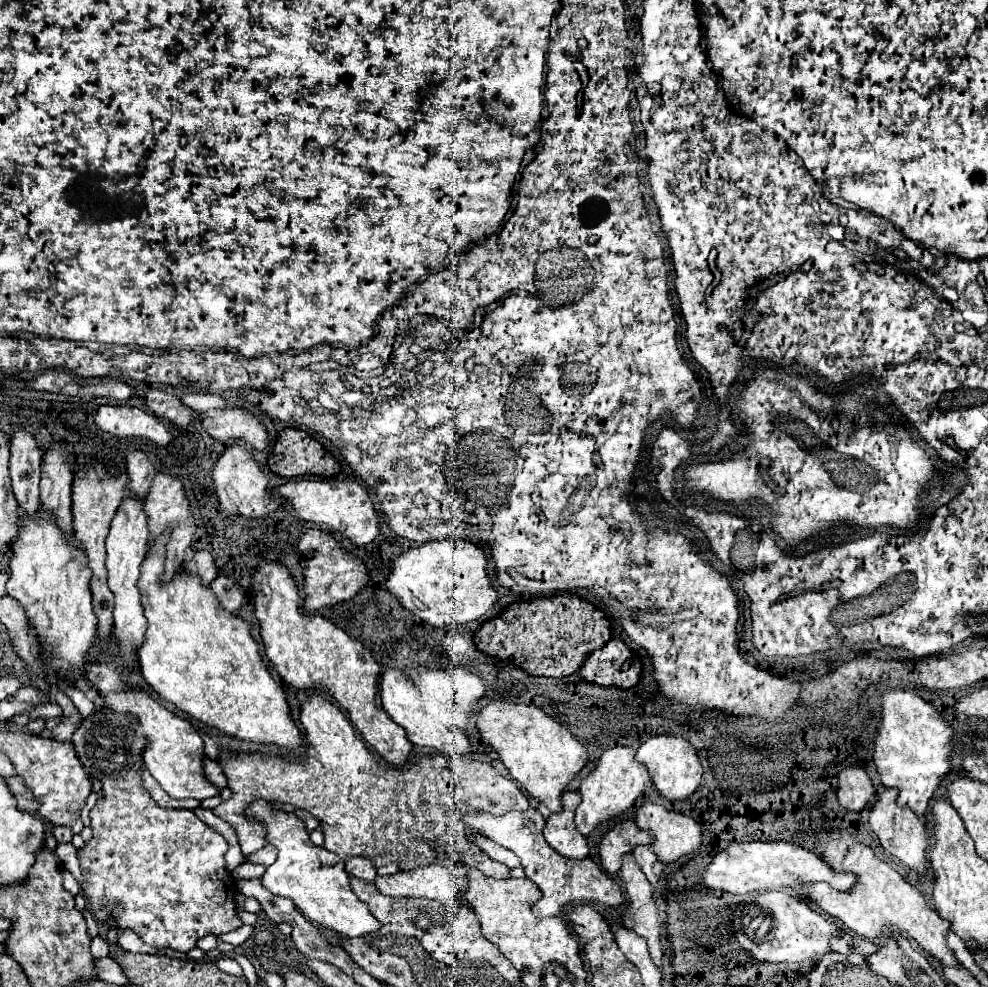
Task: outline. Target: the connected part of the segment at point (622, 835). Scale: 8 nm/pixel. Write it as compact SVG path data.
M634 820L614 822L612 828L602 836L600 860L604 870L616 874L622 864L622 856L632 852L638 844L650 844L650 832L636 826Z

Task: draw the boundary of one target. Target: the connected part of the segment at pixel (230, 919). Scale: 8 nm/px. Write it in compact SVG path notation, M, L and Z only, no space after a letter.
M104 708L90 716L90 718L84 718L82 720L82 726L74 732L74 748L76 748L76 754L86 770L86 774L90 774L92 778L100 780L102 782L102 794L104 798L100 802L96 802L96 806L92 808L90 812L90 818L92 818L92 840L86 842L80 850L78 850L78 860L80 860L80 868L82 868L82 874L86 878L84 882L84 894L88 896L88 902L90 902L90 912L100 920L100 922L110 922L110 924L116 924L116 928L130 928L134 930L146 944L150 946L156 946L160 950L164 948L174 948L174 950L180 950L180 952L188 952L196 946L196 940L206 936L206 934L224 934L224 932L232 932L236 928L242 926L240 918L236 916L236 880L226 872L226 864L224 864L224 854L228 850L228 842L226 838L216 832L214 828L210 828L208 824L204 824L202 820L198 820L194 816L192 810L168 810L168 808L160 808L154 798L146 792L146 788L142 786L142 760L140 760L140 744L144 744L144 740L136 740L132 736L132 732L128 732L128 724L124 724L124 720L132 720L130 716L112 716L112 712L104 712Z

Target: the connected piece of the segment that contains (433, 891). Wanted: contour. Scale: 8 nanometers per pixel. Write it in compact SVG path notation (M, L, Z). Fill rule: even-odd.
M428 864L420 866L414 870L400 870L390 876L376 876L376 888L386 894L386 896L396 896L396 898L408 898L408 896L424 896L442 902L448 906L448 914L456 912L458 900L452 892L452 870L442 864Z

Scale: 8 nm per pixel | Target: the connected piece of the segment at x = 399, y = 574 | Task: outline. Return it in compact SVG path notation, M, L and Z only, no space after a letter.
M434 540L402 552L392 564L386 586L406 610L432 626L480 620L498 604L498 588L488 576L488 556L468 540Z

